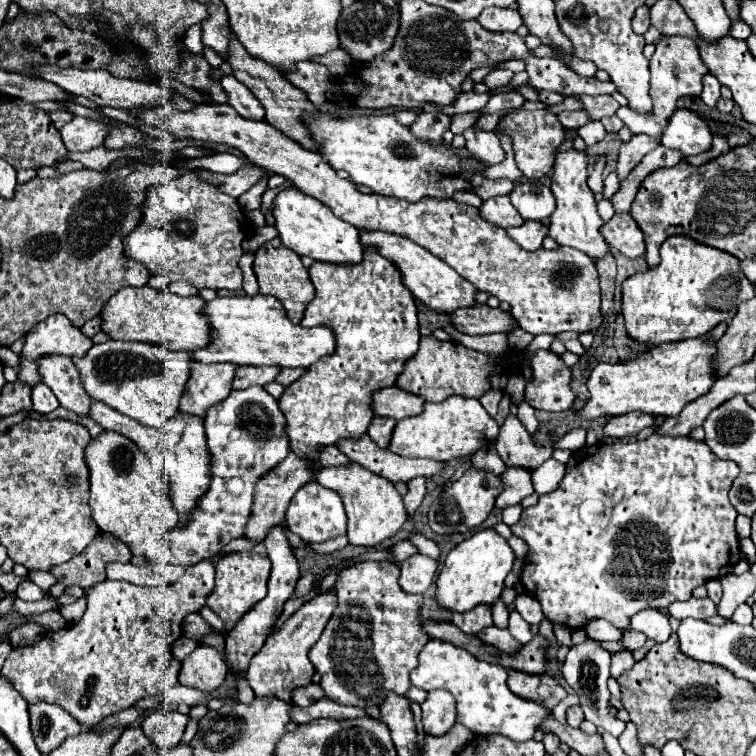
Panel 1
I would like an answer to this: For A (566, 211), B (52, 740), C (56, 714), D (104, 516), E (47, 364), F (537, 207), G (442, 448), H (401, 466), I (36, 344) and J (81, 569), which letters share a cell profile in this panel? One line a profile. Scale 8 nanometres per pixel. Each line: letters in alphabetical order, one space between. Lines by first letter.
A
B C
D
E
F
G
H
I
J

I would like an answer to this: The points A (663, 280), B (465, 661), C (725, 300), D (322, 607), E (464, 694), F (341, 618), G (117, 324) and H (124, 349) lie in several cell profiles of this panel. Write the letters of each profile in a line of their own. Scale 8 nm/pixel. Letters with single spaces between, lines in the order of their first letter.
A C
B E
D
F
G
H

